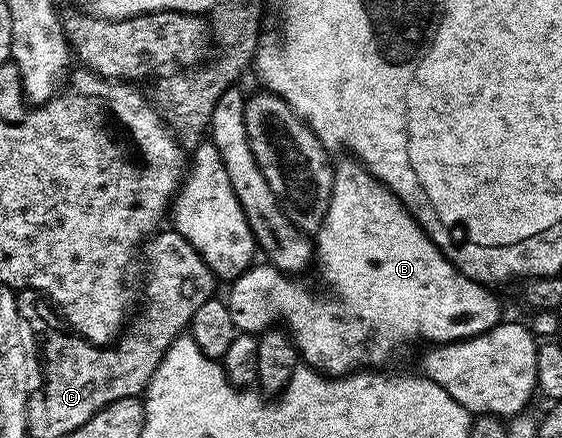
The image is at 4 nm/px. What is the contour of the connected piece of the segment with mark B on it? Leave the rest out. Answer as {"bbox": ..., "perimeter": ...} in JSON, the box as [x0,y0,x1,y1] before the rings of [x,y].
{"bbox":[225,157,500,377],"perimeter":[[[347,157],[344,163],[336,162],[333,170],[335,172],[335,180],[333,181],[333,189],[331,190],[331,200],[329,201],[329,209],[325,213],[325,221],[317,232],[317,267],[319,263],[319,271],[323,274],[323,279],[327,282],[327,287],[332,291],[333,296],[318,295],[311,287],[306,287],[302,283],[302,278],[288,277],[284,272],[278,271],[277,268],[271,266],[266,261],[256,262],[250,266],[243,275],[236,278],[231,284],[231,292],[225,295],[225,302],[229,309],[229,317],[233,317],[233,325],[236,332],[246,333],[258,336],[260,333],[266,332],[268,329],[274,328],[275,323],[280,319],[284,323],[286,334],[292,343],[295,344],[295,350],[299,352],[300,360],[306,366],[315,368],[316,371],[328,377],[342,377],[352,374],[360,369],[379,369],[382,363],[394,353],[398,347],[403,347],[406,343],[415,343],[418,339],[424,339],[427,345],[438,345],[441,343],[458,343],[461,339],[472,339],[474,335],[485,333],[489,328],[500,322],[499,303],[490,295],[488,288],[484,284],[470,279],[468,275],[463,275],[458,267],[451,260],[446,259],[443,252],[439,250],[439,246],[423,232],[419,222],[411,216],[411,212],[403,206],[403,202],[385,186],[381,180],[374,179],[372,175],[364,169],[362,163],[354,158]]]}

